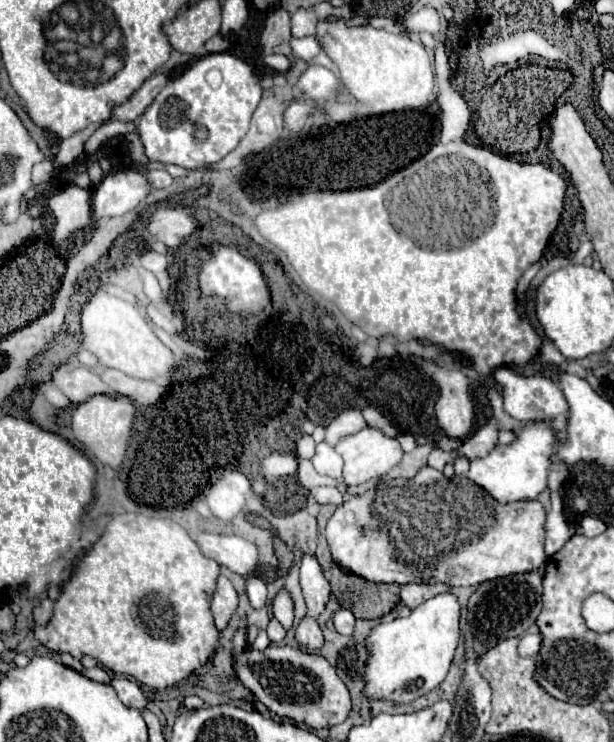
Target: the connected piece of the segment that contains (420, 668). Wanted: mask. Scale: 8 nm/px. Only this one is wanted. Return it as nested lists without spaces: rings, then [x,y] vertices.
[[[445,592],[417,606],[407,618],[395,618],[373,628],[367,638],[369,664],[365,666],[365,694],[369,698],[389,698],[407,704],[441,684],[459,644],[459,620],[459,600],[453,592]]]

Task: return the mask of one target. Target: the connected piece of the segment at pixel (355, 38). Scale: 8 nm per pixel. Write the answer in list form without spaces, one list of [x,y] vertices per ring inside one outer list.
[[[327,18],[317,22],[315,38],[323,52],[337,64],[351,98],[367,108],[375,112],[399,112],[429,102],[433,92],[433,64],[421,44],[373,26],[347,26],[345,20]]]

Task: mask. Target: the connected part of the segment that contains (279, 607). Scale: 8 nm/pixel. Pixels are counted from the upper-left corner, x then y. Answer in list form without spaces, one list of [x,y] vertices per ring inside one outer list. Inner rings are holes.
[[[279,588],[279,592],[273,598],[273,616],[283,624],[285,630],[289,630],[293,624],[293,614],[295,614],[295,606],[289,590]]]

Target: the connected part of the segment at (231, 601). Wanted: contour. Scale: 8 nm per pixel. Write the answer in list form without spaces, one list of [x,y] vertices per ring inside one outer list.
[[[219,576],[217,590],[215,590],[213,602],[211,602],[211,612],[215,616],[217,630],[225,630],[229,626],[233,614],[237,612],[237,606],[239,606],[239,598],[237,598],[233,584],[225,576]]]

